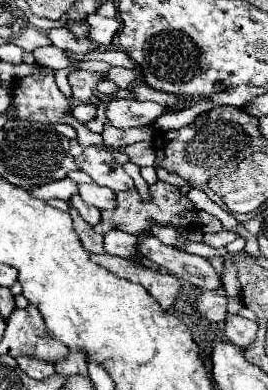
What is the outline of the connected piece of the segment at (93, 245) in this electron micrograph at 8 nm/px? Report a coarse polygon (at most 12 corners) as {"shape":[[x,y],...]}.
{"shape":[[75,210],[69,212],[75,230],[91,254],[105,254],[103,236],[97,234]]}

